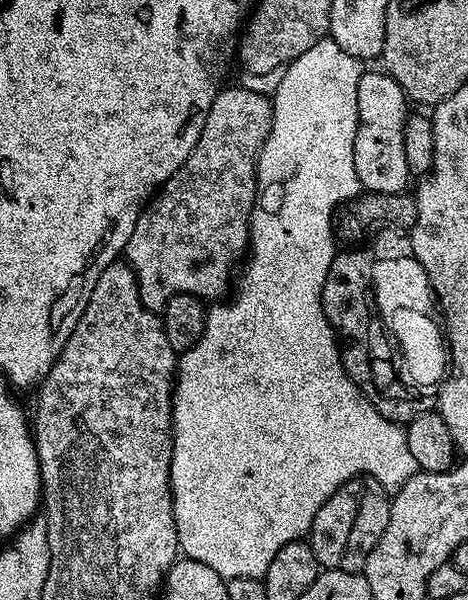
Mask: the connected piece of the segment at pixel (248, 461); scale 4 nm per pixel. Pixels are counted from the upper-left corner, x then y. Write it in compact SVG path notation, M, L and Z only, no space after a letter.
M327 36L321 38L308 52L300 52L296 60L292 60L284 72L284 80L280 80L280 88L272 95L274 115L272 128L268 132L268 140L264 140L262 150L258 154L256 171L256 190L254 207L250 217L250 244L248 257L240 270L240 277L229 295L230 302L218 300L207 309L204 332L200 340L191 350L181 351L174 384L174 424L172 433L174 447L170 461L170 491L174 501L174 519L178 533L178 548L185 557L196 560L200 564L208 564L212 572L221 578L257 578L265 579L268 564L272 564L276 552L284 548L284 544L305 539L312 528L312 520L316 520L316 512L349 478L360 474L369 474L371 478L383 486L388 492L397 491L414 474L419 473L416 459L408 449L408 436L399 423L389 422L365 396L360 388L348 376L342 363L342 352L334 325L326 319L322 293L324 280L328 280L328 268L332 268L332 260L336 253L336 235L334 233L334 211L343 202L358 197L363 189L362 181L356 176L354 163L354 141L358 127L358 105L356 92L360 88L360 80L364 73L363 63L357 58L348 56L340 44L336 44Z

